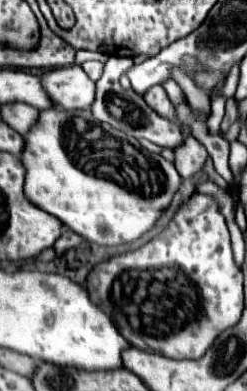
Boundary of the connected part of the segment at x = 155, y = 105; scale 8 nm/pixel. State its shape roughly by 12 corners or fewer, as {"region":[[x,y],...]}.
{"region":[[162,87],[144,99],[160,117],[176,121],[176,107]]}

